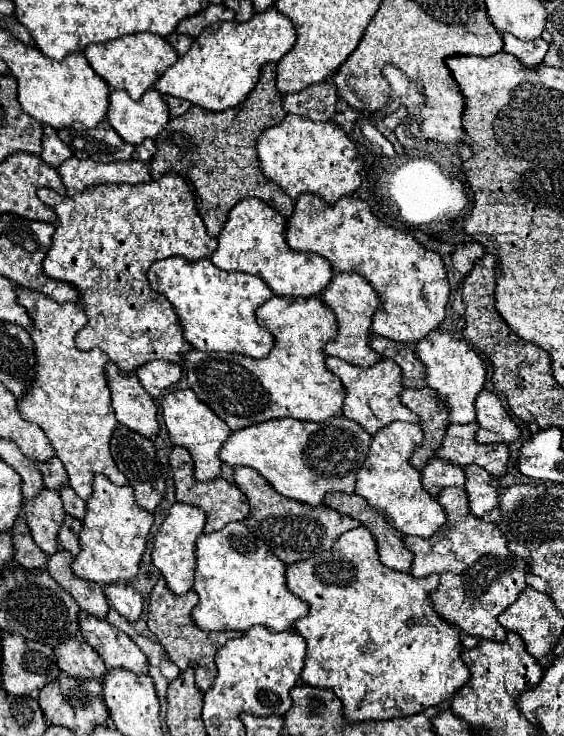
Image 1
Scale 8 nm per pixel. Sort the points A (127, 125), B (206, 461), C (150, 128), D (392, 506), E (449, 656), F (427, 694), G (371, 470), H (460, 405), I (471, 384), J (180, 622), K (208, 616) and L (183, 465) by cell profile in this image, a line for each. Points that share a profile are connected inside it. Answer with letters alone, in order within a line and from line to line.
A C
B
D G
E F
H I
J
K
L

